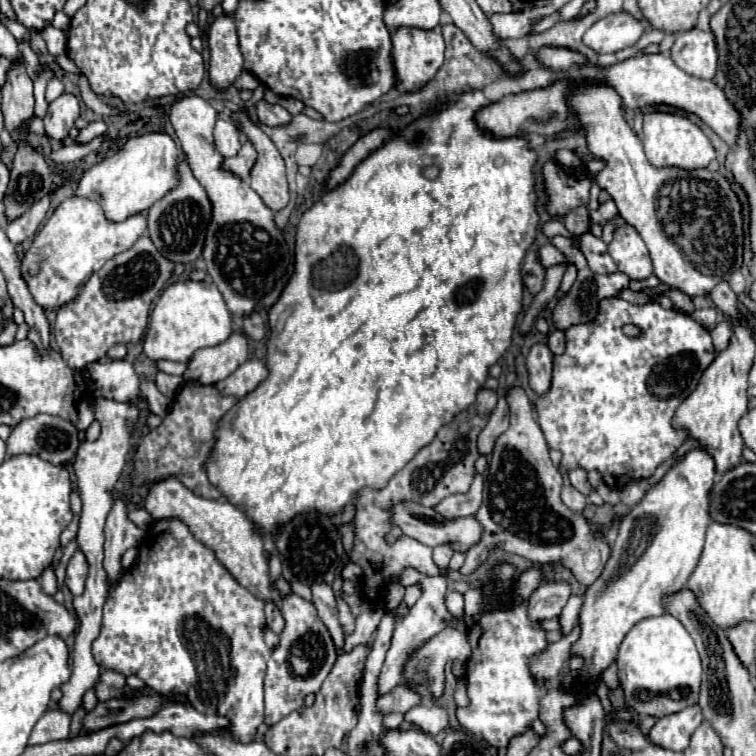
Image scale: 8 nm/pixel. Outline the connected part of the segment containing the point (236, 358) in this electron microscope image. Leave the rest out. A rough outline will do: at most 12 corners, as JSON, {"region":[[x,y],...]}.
{"region":[[247,337],[197,351],[183,379],[203,385],[229,377],[249,357]]}

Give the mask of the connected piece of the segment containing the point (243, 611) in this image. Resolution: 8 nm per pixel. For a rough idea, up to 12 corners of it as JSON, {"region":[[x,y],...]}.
{"region":[[155,521],[93,655],[159,695],[263,723],[263,605]]}

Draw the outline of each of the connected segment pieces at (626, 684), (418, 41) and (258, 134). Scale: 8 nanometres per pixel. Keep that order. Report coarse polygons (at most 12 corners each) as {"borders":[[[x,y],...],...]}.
{"borders":[[[673,615],[617,655],[625,703],[665,717],[697,705],[701,659]],[[403,27],[393,41],[395,89],[423,89],[443,65],[443,35]],[[231,119],[257,149],[249,185],[271,211],[289,201],[285,163],[271,139],[249,119]]]}

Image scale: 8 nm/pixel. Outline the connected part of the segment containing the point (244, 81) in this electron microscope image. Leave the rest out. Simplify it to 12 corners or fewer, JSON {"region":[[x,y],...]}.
{"region":[[243,71],[235,81],[237,89],[251,89],[259,85],[259,79],[249,71]]}

